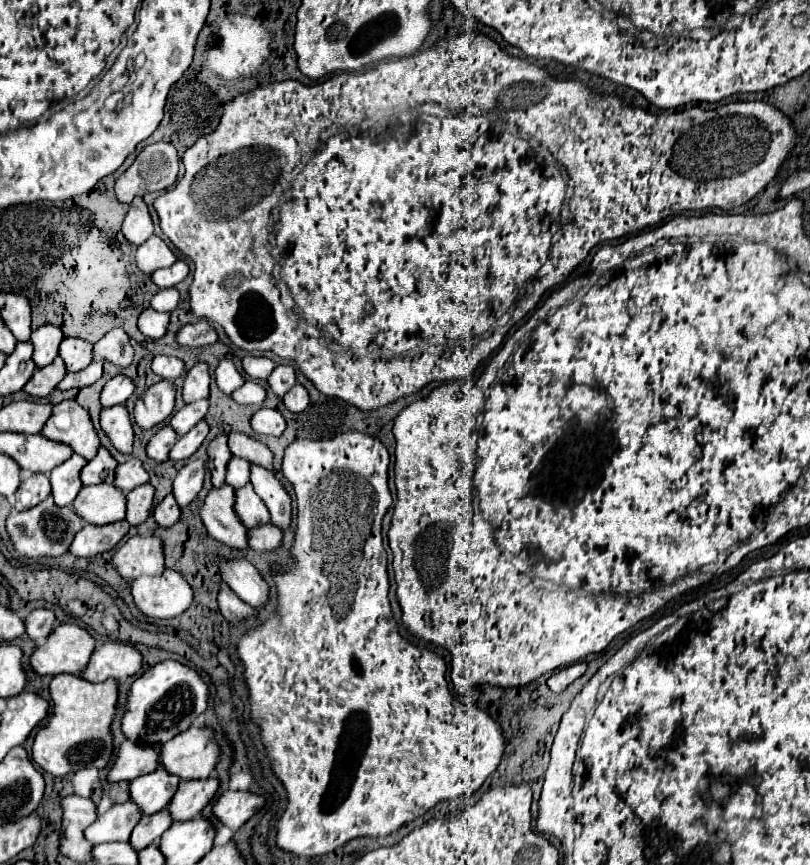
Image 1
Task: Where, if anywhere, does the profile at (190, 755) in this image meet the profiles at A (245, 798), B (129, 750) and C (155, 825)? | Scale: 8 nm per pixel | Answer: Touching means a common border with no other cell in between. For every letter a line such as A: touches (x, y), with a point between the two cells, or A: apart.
A: apart
B: touches (158, 757)
C: apart

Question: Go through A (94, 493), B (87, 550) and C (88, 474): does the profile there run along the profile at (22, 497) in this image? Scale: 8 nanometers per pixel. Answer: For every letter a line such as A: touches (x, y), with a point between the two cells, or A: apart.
A: apart
B: apart
C: apart

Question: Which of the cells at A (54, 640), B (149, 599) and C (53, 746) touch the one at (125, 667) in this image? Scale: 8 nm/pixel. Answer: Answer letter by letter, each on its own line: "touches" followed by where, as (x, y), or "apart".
A: touches (88, 661)
B: apart
C: touches (96, 682)

